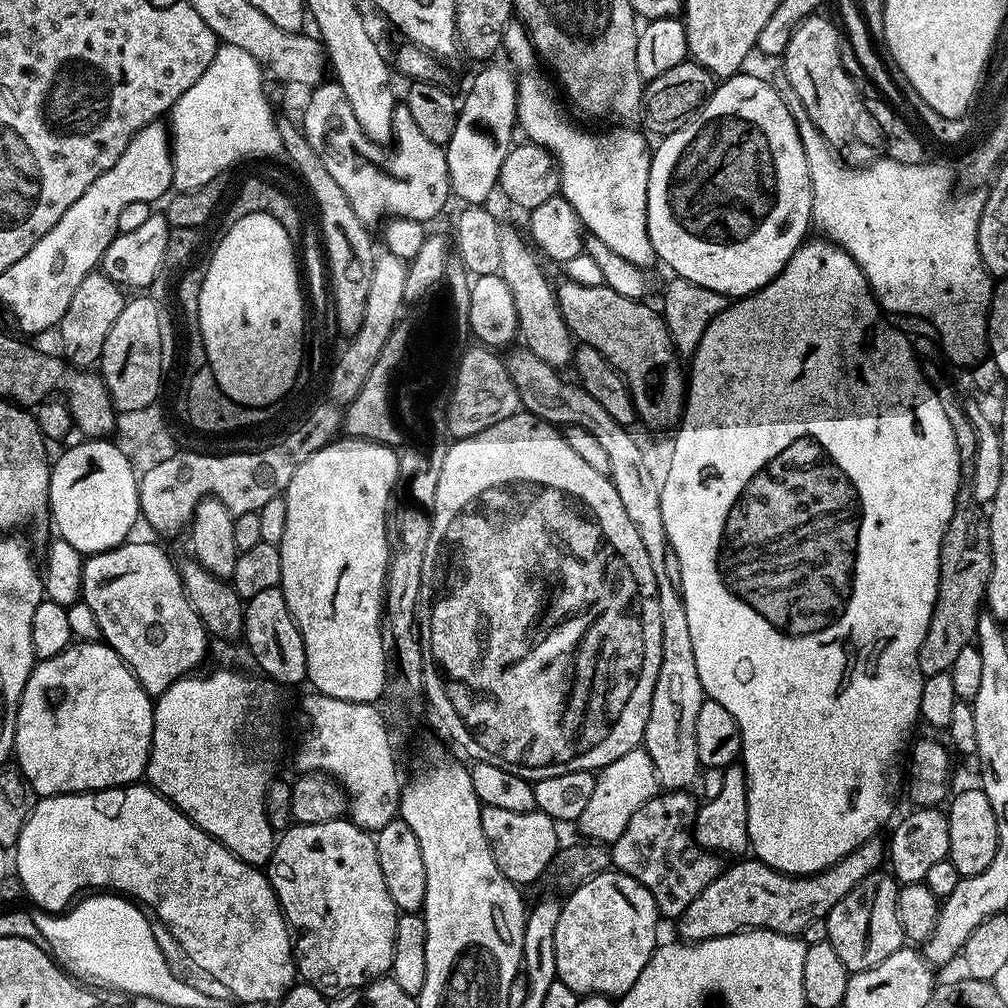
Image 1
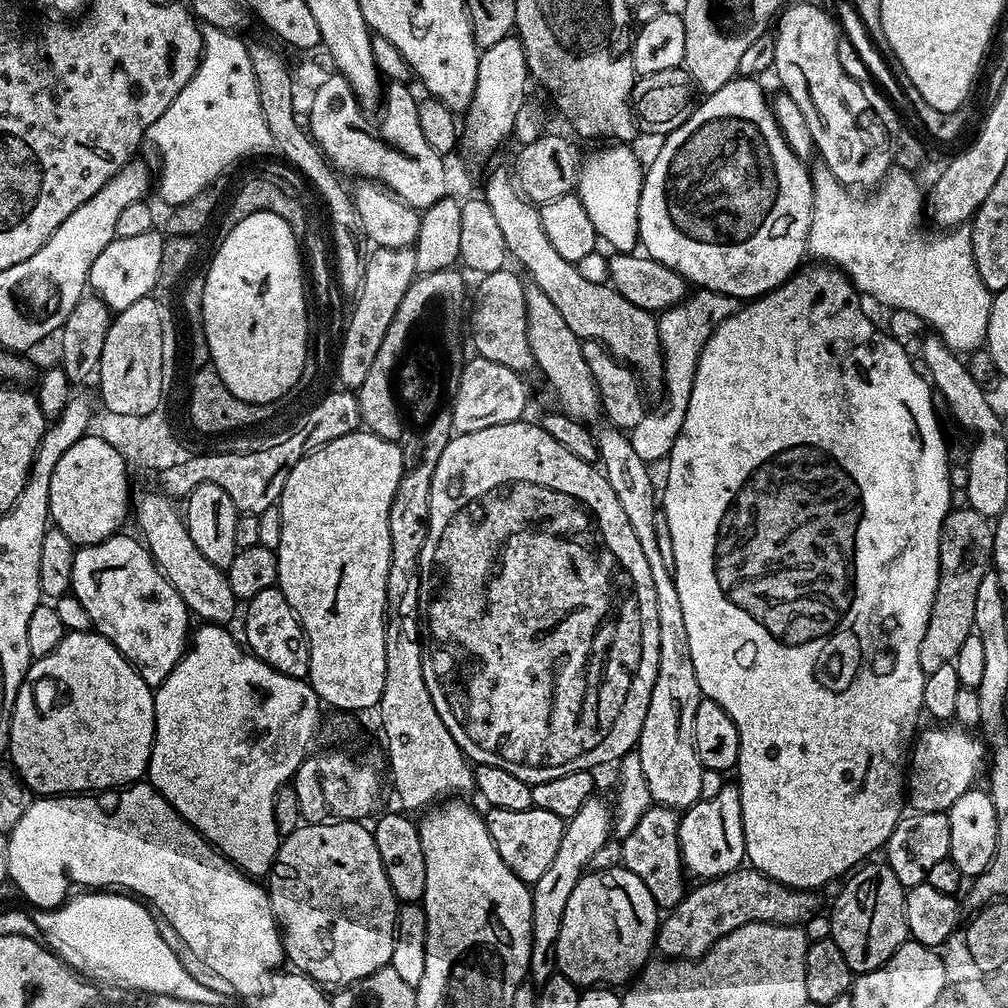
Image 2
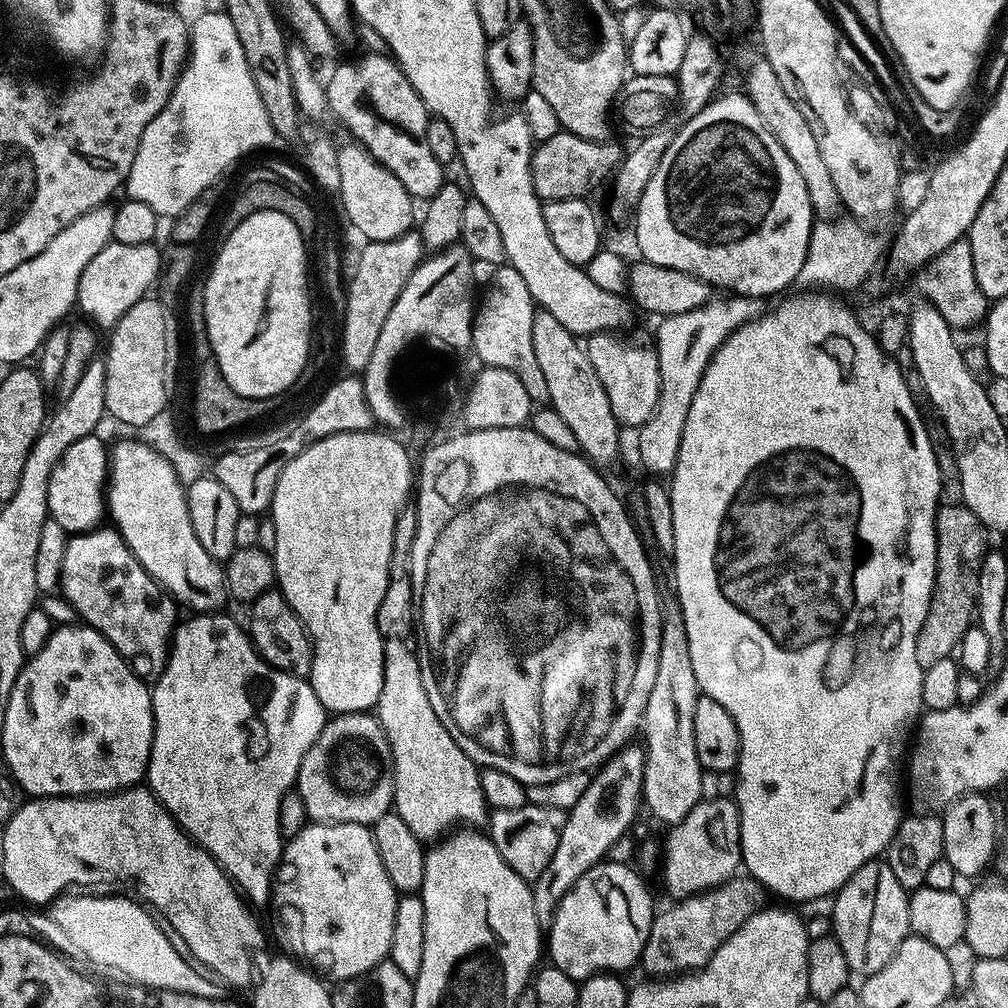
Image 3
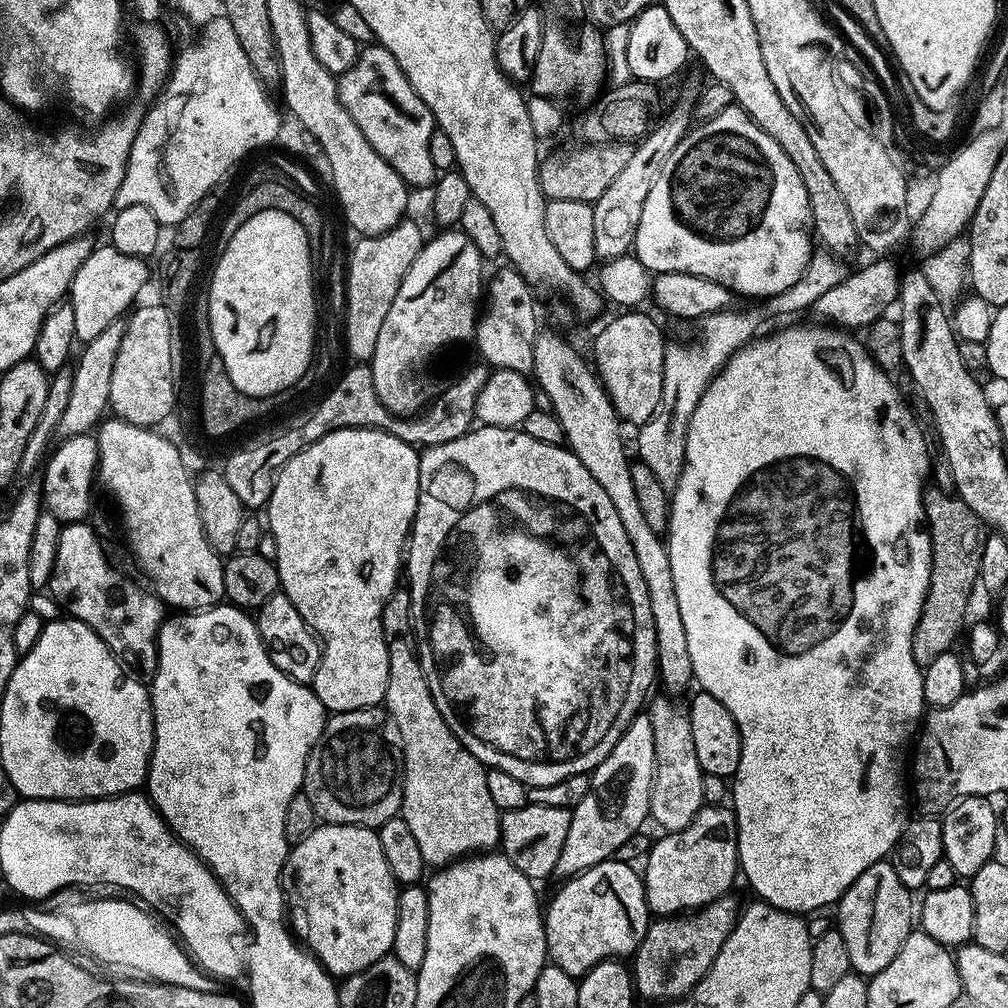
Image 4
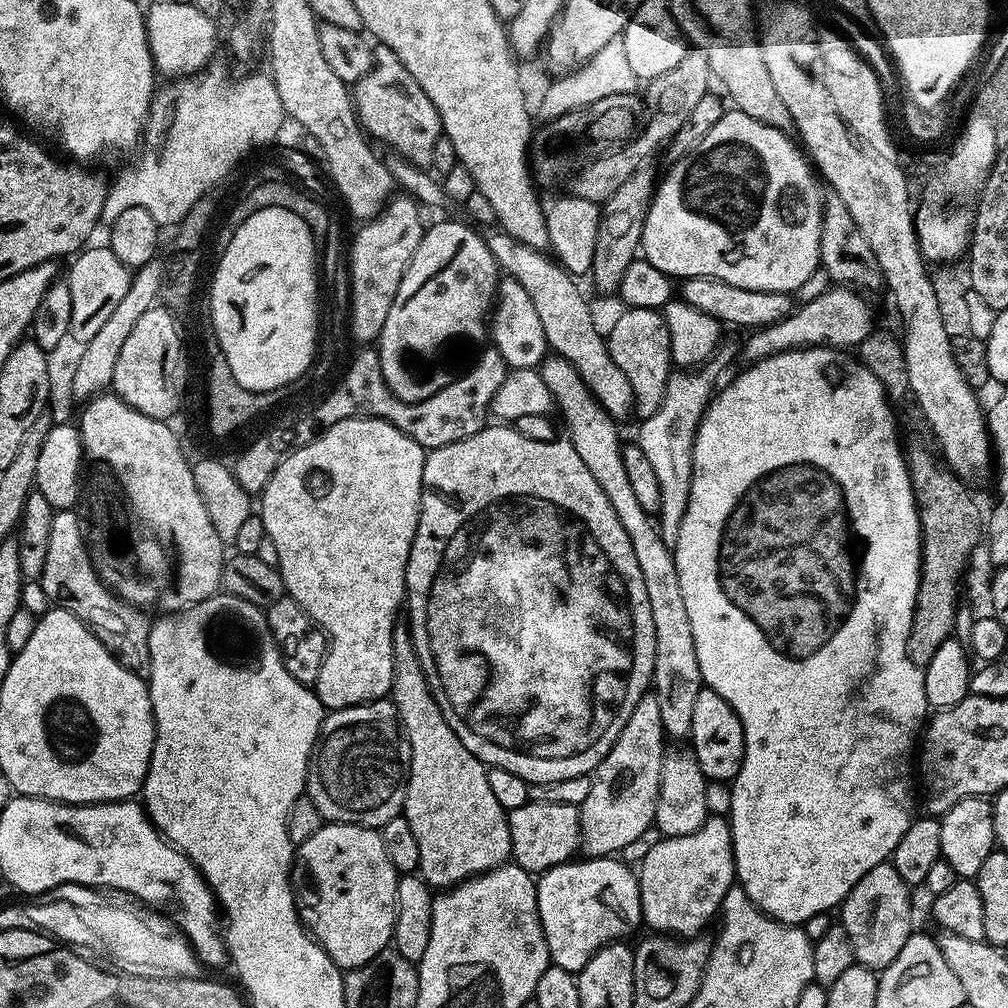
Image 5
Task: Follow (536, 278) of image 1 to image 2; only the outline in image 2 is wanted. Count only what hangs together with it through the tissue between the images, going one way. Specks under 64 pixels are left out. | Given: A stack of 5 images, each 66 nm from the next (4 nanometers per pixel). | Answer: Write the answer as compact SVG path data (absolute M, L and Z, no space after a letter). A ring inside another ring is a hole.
M535 286L525 287L526 304L526 338L529 350L538 372L548 379L550 387L556 391L560 399L559 407L573 419L591 422L595 416L601 415L600 395L594 386L594 378L590 378L590 366L586 366L586 358L582 358L582 341L577 332L570 330L562 318L562 313Z

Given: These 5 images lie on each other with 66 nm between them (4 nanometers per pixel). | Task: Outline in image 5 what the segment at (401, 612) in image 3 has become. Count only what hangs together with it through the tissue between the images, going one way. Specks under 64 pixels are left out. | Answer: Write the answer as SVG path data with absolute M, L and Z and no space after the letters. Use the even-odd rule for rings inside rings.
M397 623L396 629L392 632L392 657L394 674L390 699L410 746L410 770L402 815L406 822L410 822L414 838L418 838L419 875L424 877L429 888L447 890L472 876L481 876L511 857L508 812L490 790L488 768L475 754L466 750L466 746L462 746L458 734L454 734L450 722L446 722L420 665L416 645L412 643L412 634L407 623Z

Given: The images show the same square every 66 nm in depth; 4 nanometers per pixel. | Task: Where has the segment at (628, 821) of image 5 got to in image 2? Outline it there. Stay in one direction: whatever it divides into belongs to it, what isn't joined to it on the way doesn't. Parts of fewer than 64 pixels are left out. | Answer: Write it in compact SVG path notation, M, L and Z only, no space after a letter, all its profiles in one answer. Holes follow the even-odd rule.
M593 794L586 802L582 802L582 810L574 814L564 826L562 846L558 846L558 854L554 854L554 862L546 869L546 874L538 878L532 889L532 945L530 946L530 962L528 976L537 985L542 985L551 976L557 975L556 947L558 946L558 930L562 930L562 914L566 914L566 902L570 902L570 890L580 881L594 858L594 850L598 850L614 832L614 812L599 795Z

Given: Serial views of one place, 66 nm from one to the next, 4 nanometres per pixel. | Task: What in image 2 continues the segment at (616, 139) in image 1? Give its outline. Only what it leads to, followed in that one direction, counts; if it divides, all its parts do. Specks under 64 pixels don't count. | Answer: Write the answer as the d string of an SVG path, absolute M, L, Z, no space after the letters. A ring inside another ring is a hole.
M612 146L604 148L593 156L585 155L580 166L578 195L582 206L586 206L586 214L590 214L590 222L594 222L594 230L601 241L609 244L610 249L617 253L635 253L640 238L640 223L638 222L638 206L640 195L644 193L645 169L640 168L640 160L631 152L628 146Z

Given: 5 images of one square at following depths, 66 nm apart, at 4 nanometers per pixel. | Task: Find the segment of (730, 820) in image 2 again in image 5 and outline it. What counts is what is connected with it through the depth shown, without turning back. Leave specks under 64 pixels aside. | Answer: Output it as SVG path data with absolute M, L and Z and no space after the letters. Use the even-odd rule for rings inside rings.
M716 814L709 815L708 819L702 827L694 830L690 834L682 834L681 836L665 836L658 842L658 846L654 846L654 850L650 850L650 854L646 854L646 858L640 861L638 865L638 879L640 882L640 914L645 925L649 924L651 931L656 934L666 936L674 936L677 938L696 938L701 935L700 932L712 920L712 915L720 912L720 903L726 898L726 890L734 887L736 880L736 859L734 858L734 850L732 849L732 825L727 819L724 820Z

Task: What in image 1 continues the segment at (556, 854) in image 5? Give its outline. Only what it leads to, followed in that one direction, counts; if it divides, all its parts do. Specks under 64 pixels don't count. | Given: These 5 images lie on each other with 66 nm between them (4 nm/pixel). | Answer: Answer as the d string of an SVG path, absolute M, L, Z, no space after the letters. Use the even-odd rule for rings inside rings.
M489 804L481 807L480 817L482 818L482 830L498 862L498 870L502 870L502 874L506 874L510 882L518 886L532 884L543 872L545 875L551 869L552 862L562 844L559 834L556 833L557 821L535 810L515 812L514 810L502 810L499 806Z

